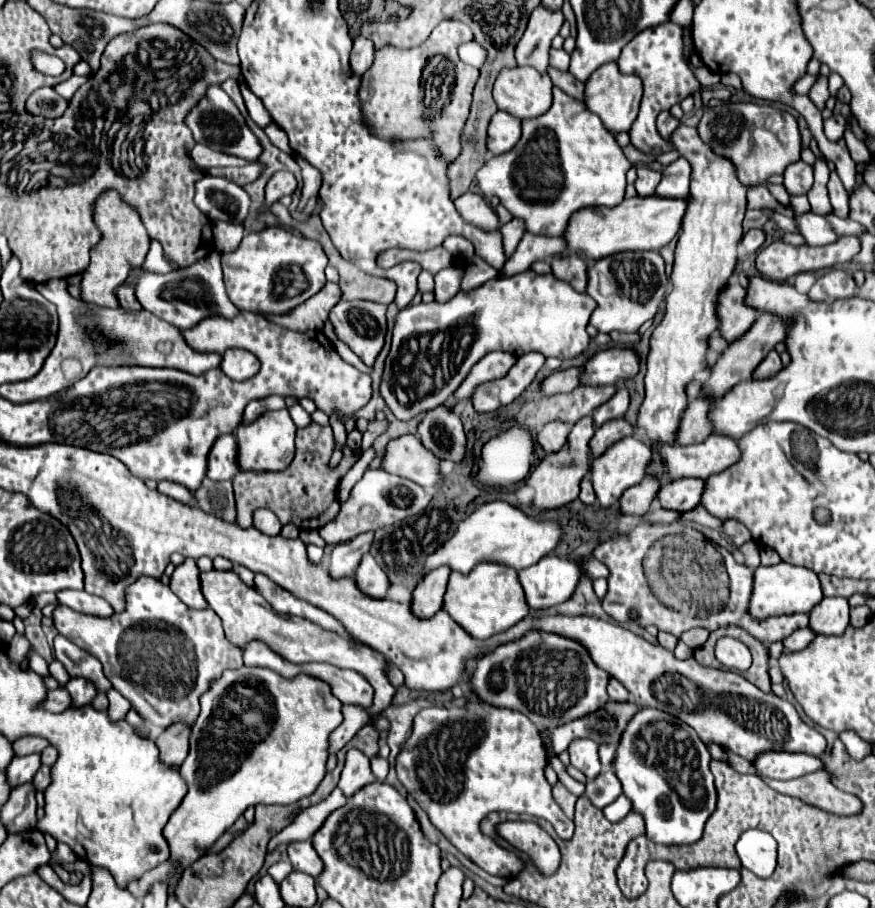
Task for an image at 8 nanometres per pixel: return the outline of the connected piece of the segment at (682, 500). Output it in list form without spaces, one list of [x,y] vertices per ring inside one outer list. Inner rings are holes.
[[[678,479],[668,485],[662,485],[656,499],[660,501],[662,509],[672,511],[690,511],[700,503],[700,495],[704,489],[702,479]]]

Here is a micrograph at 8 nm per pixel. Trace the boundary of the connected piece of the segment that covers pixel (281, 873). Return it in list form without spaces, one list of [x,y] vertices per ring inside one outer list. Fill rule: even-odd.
[[[280,861],[280,863],[276,863],[276,865],[272,865],[272,867],[268,869],[268,875],[274,877],[276,881],[282,881],[290,871],[292,871],[292,865],[290,865],[288,861]]]

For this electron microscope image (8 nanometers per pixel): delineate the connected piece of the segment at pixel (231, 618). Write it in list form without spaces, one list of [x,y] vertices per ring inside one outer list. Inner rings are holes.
[[[212,569],[208,573],[200,573],[200,581],[202,581],[202,593],[208,605],[222,619],[222,627],[230,643],[244,647],[248,641],[260,639],[292,663],[322,661],[322,663],[330,663],[342,669],[354,669],[360,675],[364,675],[366,681],[374,687],[374,705],[370,707],[370,715],[376,715],[390,705],[392,695],[396,693],[396,687],[390,683],[386,675],[386,669],[390,667],[388,659],[382,657],[376,649],[364,643],[358,643],[352,637],[344,637],[344,635],[326,631],[306,619],[274,613],[274,609],[270,609],[270,603],[266,603],[264,597],[254,587],[242,583],[234,571],[214,571]]]

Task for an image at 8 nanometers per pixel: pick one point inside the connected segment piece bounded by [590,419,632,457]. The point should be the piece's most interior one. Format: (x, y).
(608, 434)

